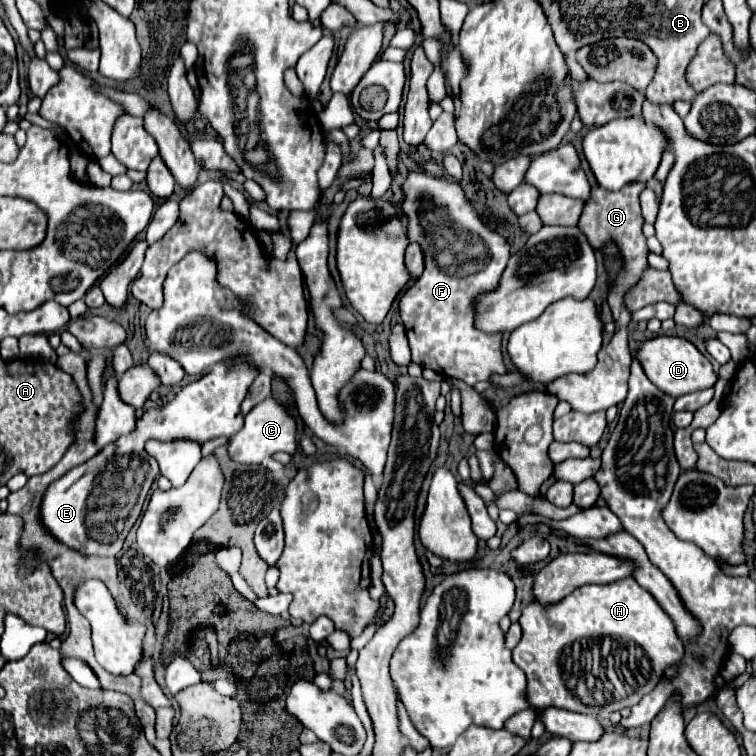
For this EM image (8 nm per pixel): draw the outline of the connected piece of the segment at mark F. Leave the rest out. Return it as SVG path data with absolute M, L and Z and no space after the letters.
M409 171L401 189L401 211L407 219L407 241L419 243L425 257L423 275L411 283L411 287L403 293L399 301L401 319L411 347L411 363L429 367L441 377L463 379L467 385L475 385L477 381L489 381L491 373L505 373L501 357L501 335L487 335L473 327L473 309L469 301L473 301L477 293L493 289L497 285L511 255L509 241L497 231L493 231L481 215L477 215L475 207L471 205L459 183L431 177L425 171Z

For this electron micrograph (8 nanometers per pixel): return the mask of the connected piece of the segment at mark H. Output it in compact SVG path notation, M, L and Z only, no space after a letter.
M633 577L605 585L583 585L559 603L541 605L539 601L531 601L525 605L519 625L523 639L511 657L527 675L525 697L529 697L535 709L553 705L575 713L599 715L603 709L621 711L623 707L633 707L643 695L657 687L665 669L683 657L683 643L675 633L673 621Z

